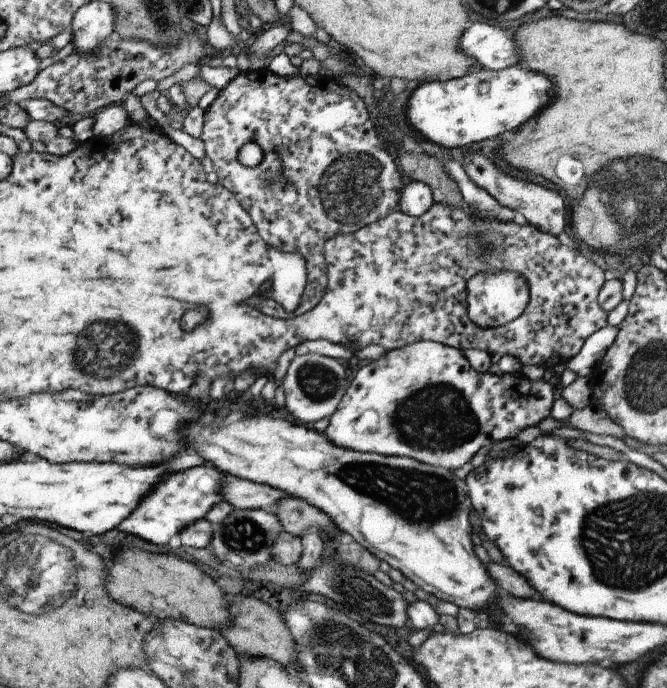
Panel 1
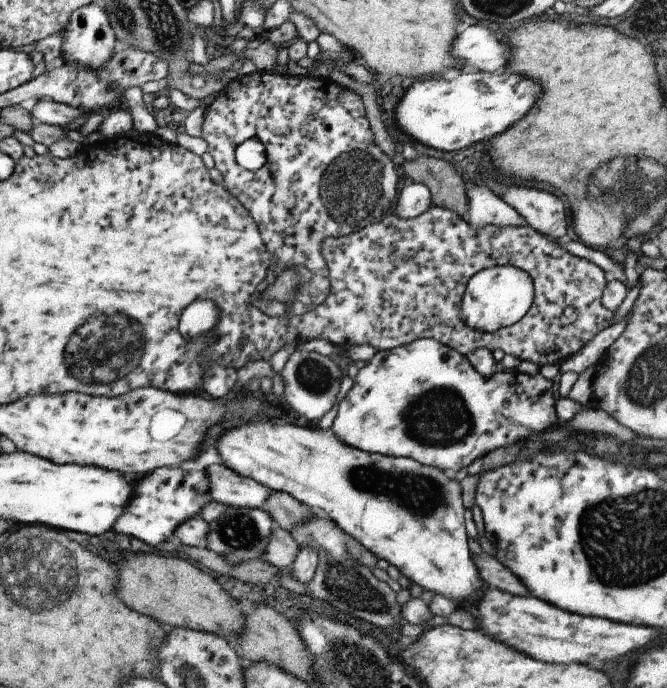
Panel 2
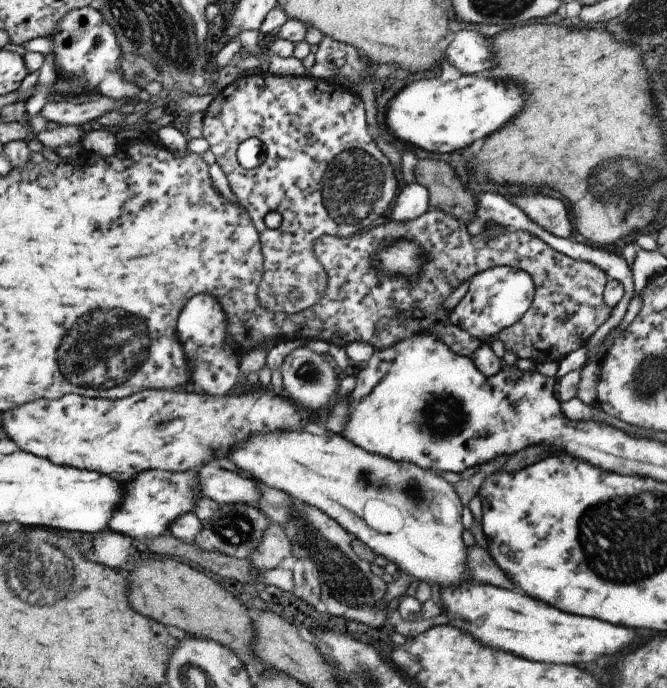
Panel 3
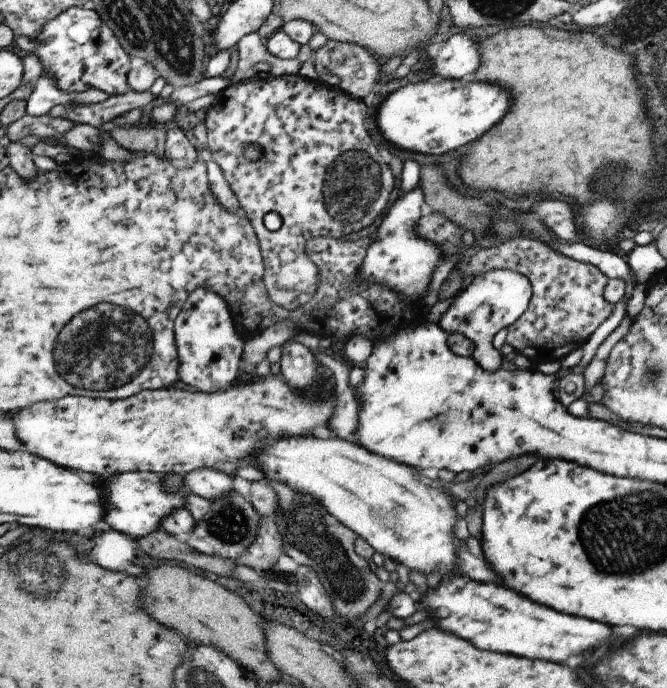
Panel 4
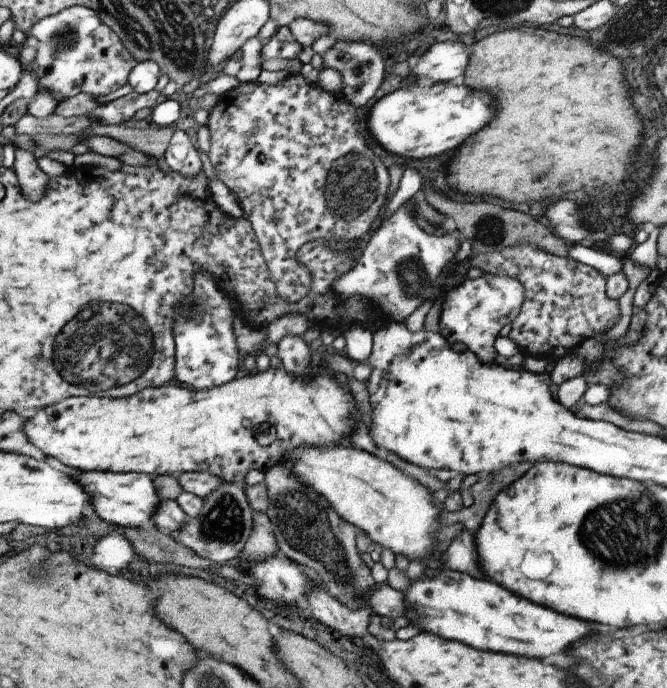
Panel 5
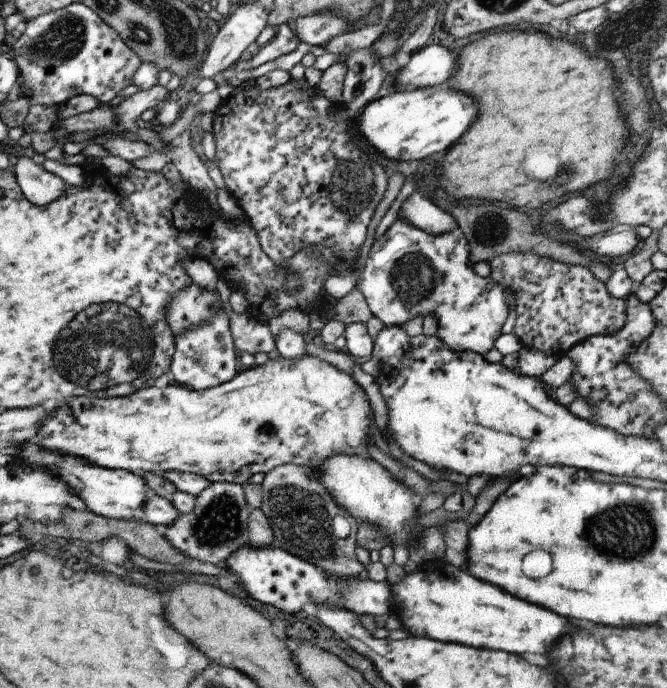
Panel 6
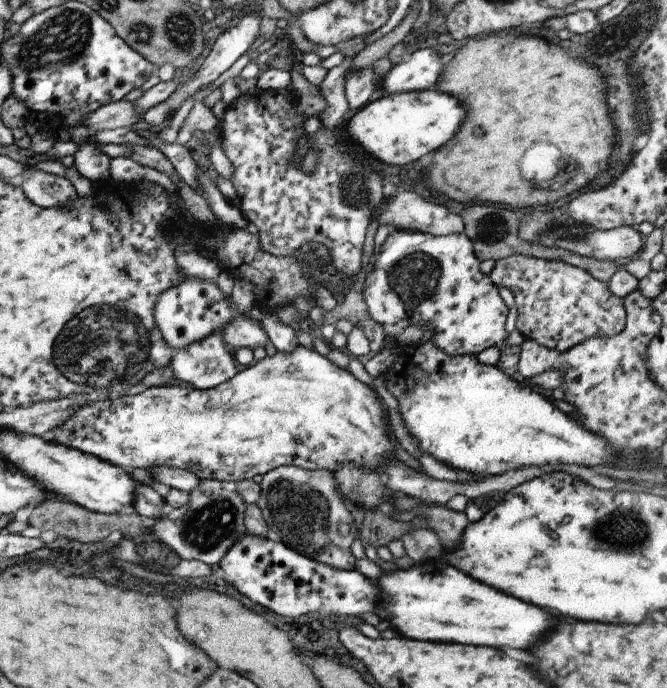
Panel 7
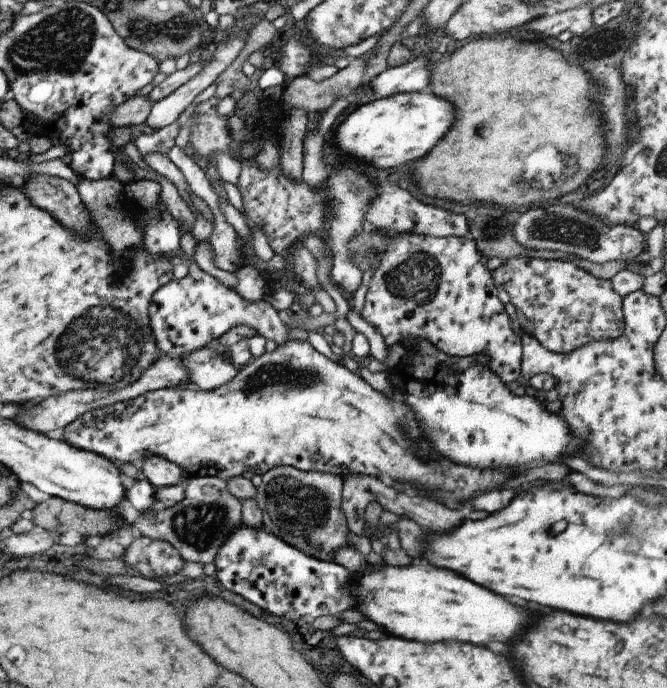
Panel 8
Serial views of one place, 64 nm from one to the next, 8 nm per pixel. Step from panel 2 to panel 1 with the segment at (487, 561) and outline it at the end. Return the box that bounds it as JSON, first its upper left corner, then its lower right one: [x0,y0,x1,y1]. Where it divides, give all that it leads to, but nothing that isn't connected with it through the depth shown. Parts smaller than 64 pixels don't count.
[486,561,540,599]

